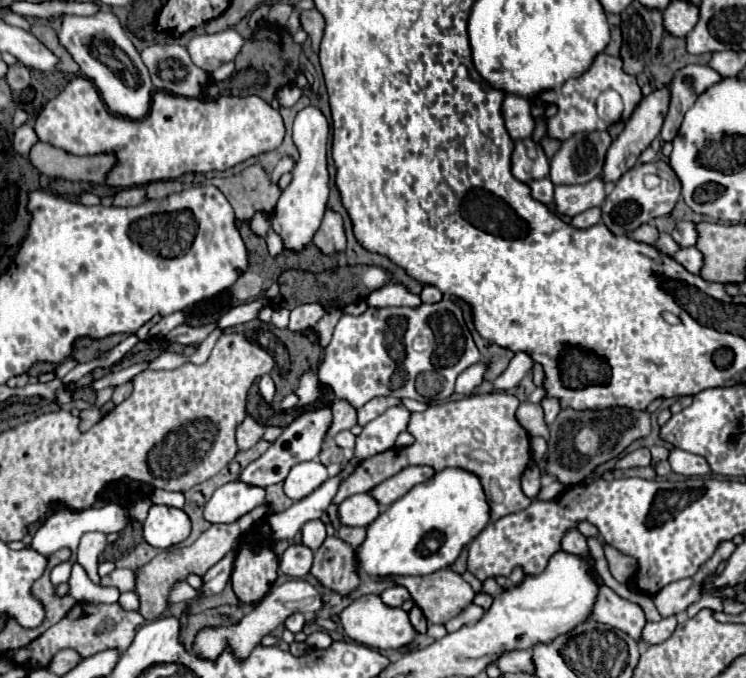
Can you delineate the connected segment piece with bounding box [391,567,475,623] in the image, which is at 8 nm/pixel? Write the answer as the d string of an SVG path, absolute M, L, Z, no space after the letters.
M441 569L431 575L417 577L391 577L395 583L409 589L411 599L423 609L429 623L445 623L459 615L473 603L475 591L455 571Z

